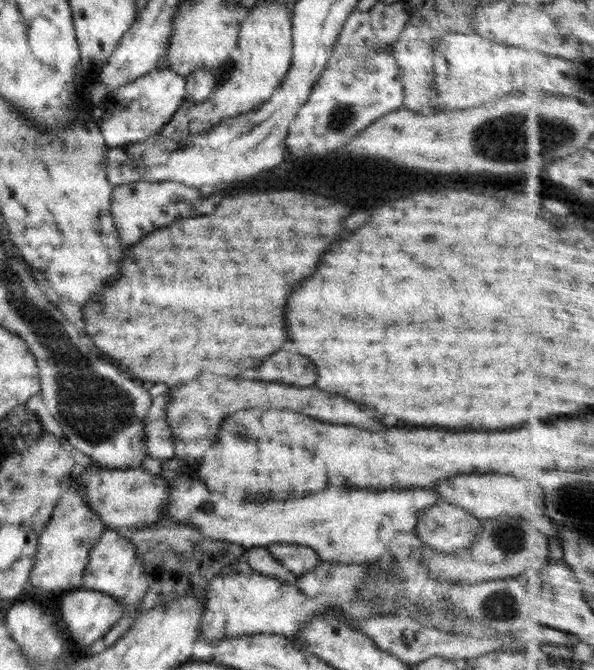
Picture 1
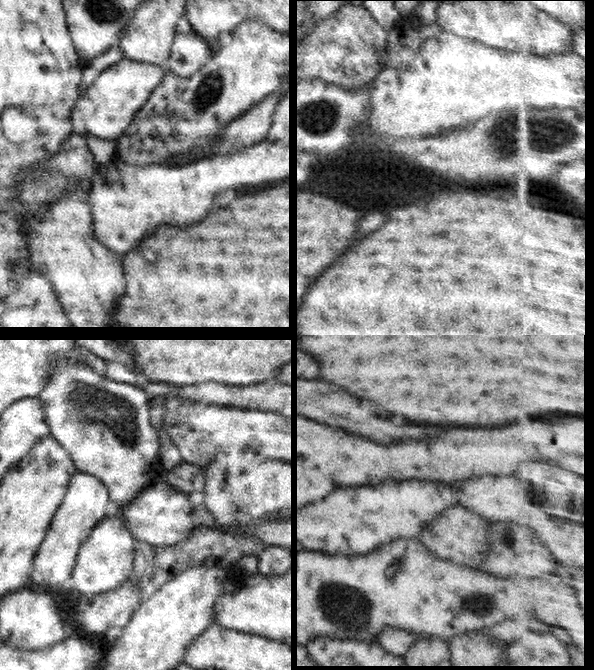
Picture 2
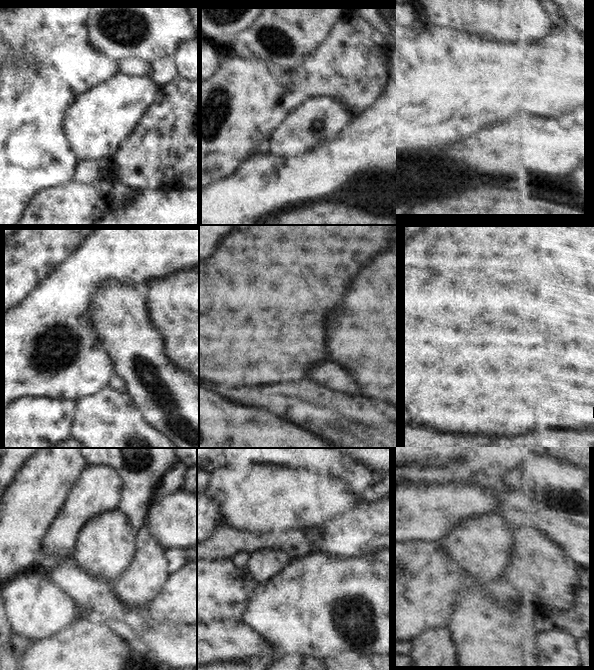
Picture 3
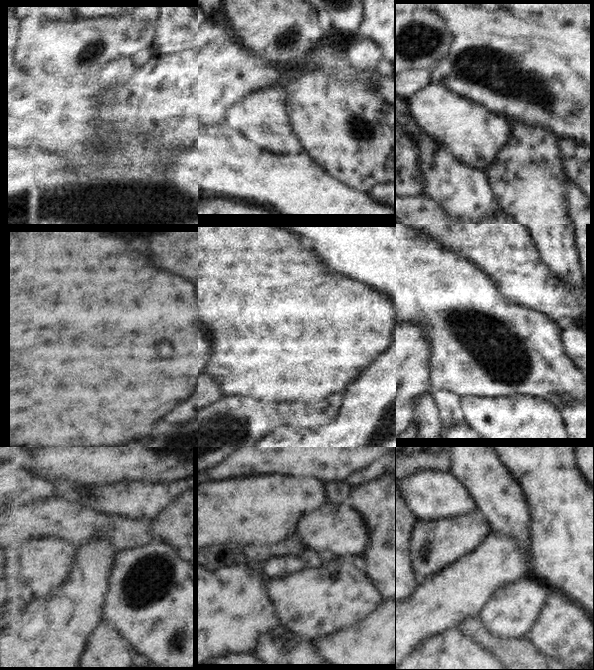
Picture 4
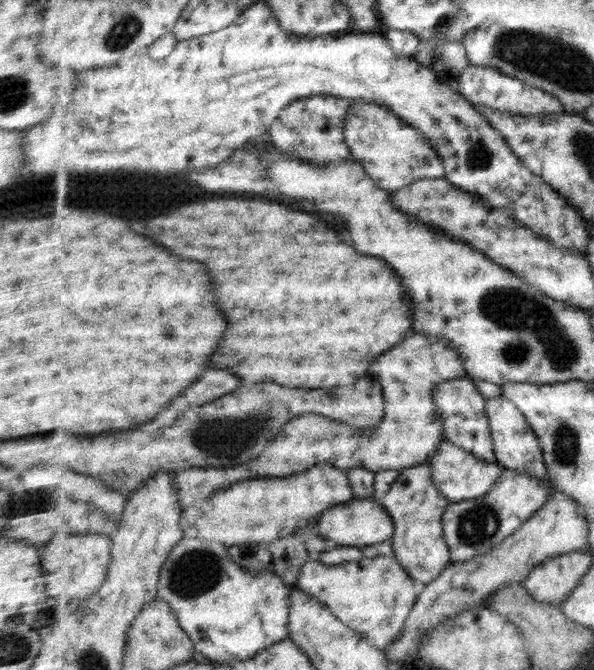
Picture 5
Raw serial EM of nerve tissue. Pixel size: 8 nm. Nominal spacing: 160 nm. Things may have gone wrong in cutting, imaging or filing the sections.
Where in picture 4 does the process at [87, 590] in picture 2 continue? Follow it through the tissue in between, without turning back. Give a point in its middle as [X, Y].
[435, 544]

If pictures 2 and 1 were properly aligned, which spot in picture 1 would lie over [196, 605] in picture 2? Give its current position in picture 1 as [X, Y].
[202, 600]

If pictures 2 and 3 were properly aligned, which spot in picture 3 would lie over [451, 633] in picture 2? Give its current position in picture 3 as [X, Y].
[456, 633]

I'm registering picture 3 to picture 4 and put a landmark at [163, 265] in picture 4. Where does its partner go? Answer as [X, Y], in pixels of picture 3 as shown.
[413, 249]

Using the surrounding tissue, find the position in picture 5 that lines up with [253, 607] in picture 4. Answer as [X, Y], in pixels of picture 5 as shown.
[297, 600]

